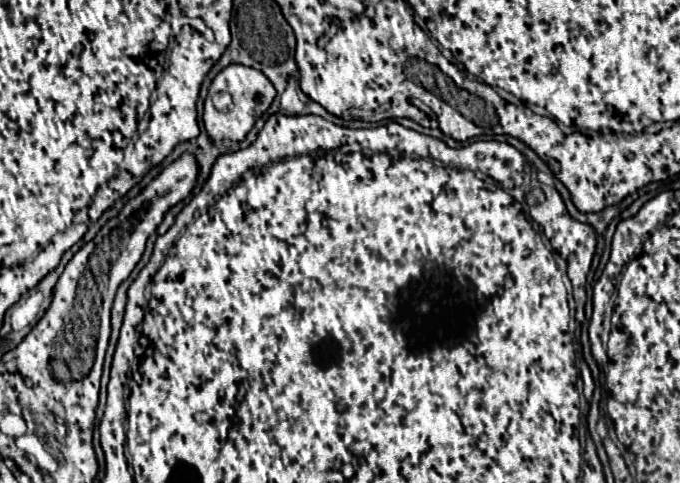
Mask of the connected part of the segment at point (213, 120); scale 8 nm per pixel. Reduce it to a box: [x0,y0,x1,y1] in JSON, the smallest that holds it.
[203,64,277,142]

